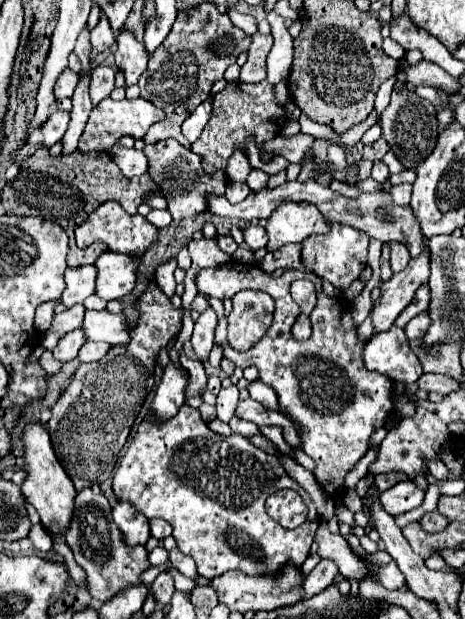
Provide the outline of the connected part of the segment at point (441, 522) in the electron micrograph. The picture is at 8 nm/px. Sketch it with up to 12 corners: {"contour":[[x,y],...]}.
{"contour":[[435,509],[419,519],[427,533],[439,533],[449,519]]}

